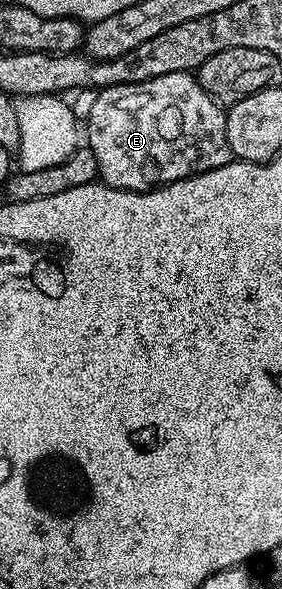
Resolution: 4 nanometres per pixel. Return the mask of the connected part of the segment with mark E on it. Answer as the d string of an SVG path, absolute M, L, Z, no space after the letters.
M190 71L167 72L167 76L155 76L151 80L143 80L135 84L109 86L106 90L96 91L94 98L97 99L89 106L89 142L87 142L87 146L88 149L95 152L100 181L111 188L116 190L155 190L167 185L168 182L178 182L181 178L191 178L194 174L202 174L208 170L225 166L233 158L233 152L227 142L226 111L223 109L222 103L212 98L202 88L201 83L197 81Z

